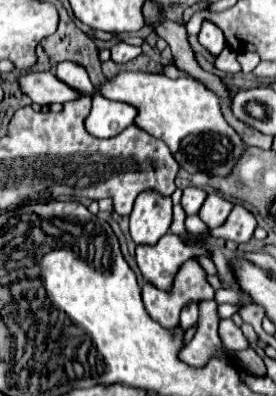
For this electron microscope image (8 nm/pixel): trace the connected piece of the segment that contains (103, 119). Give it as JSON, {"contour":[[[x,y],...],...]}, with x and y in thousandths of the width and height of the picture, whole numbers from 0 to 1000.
{"contour":[[[348,235],[333,245],[333,280],[312,301],[312,326],[341,346],[413,346],[471,321],[493,301],[493,275],[457,260],[377,250],[377,240]]]}

